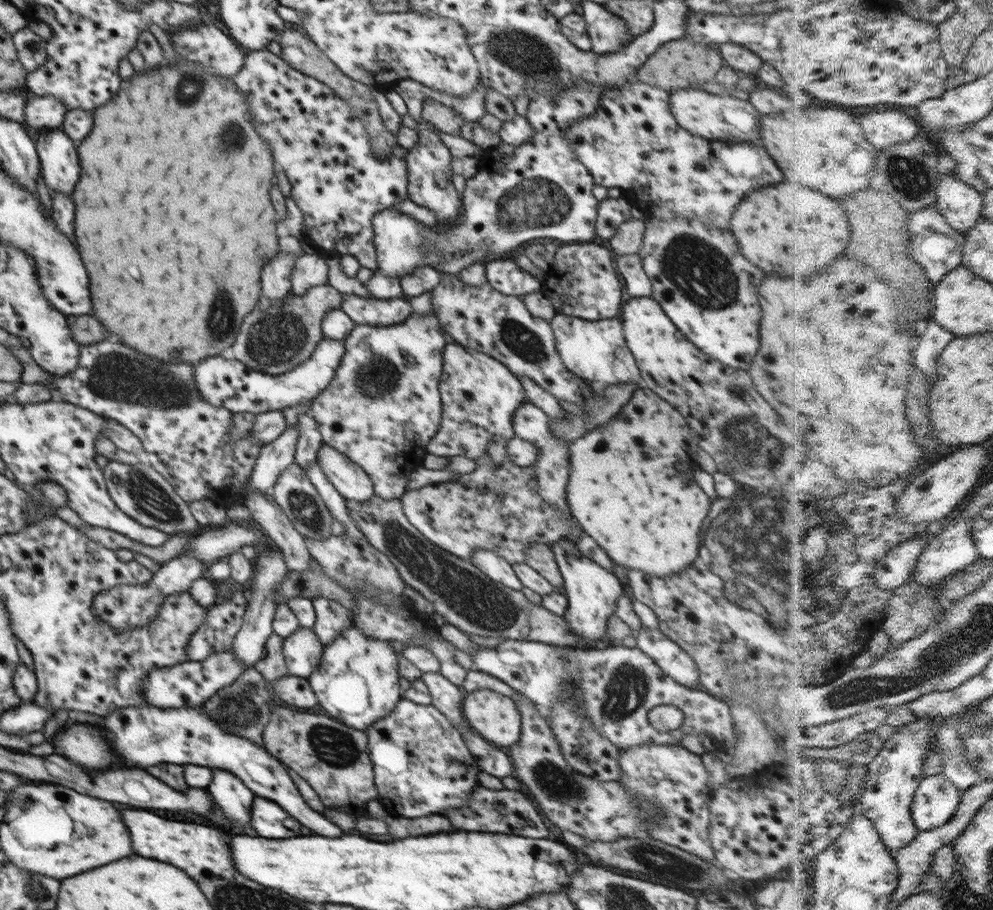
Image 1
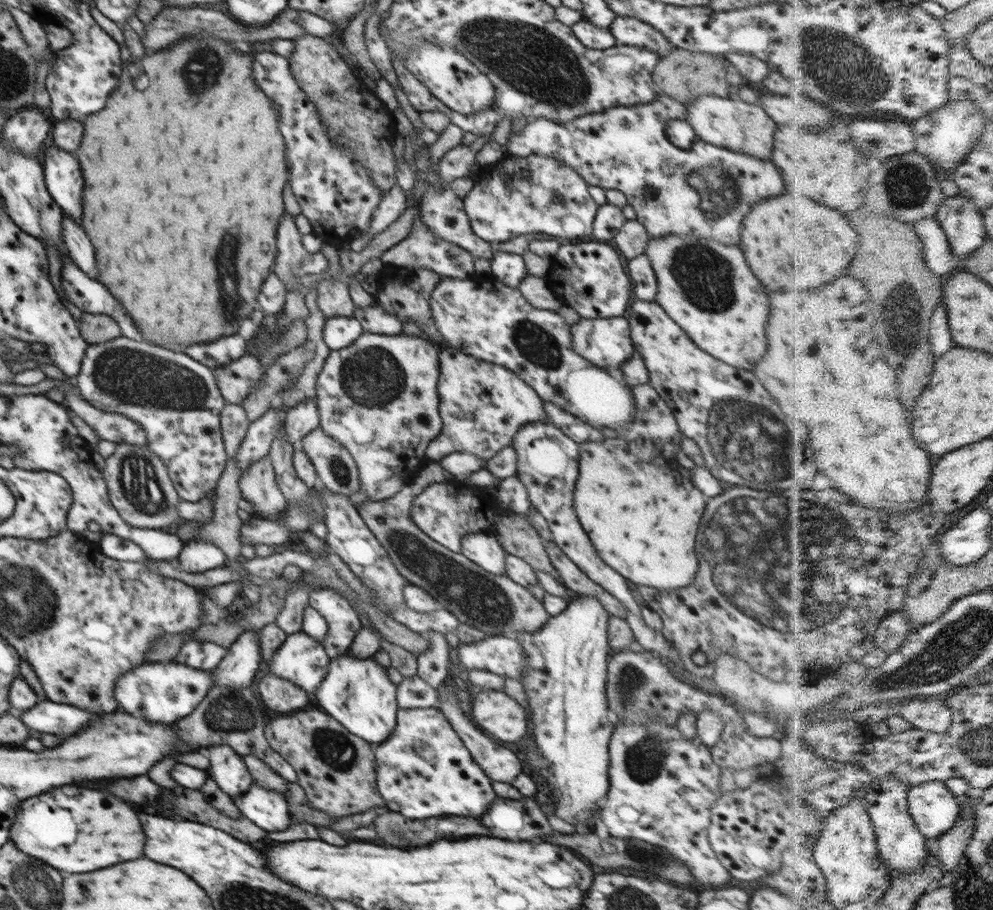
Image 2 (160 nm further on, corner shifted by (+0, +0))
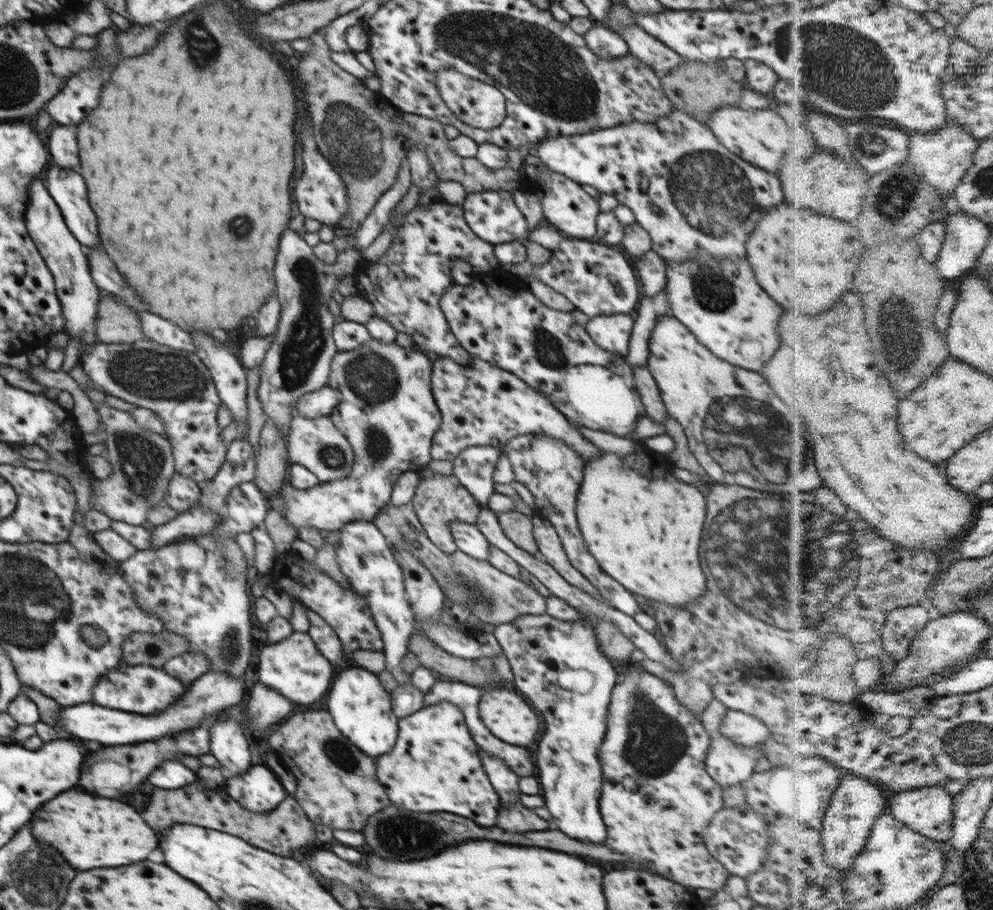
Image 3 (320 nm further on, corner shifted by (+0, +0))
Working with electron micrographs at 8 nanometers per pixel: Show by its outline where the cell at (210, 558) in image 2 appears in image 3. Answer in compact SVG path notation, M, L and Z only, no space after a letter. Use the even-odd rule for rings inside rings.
M252 481L242 482L232 488L225 506L223 522L220 524L220 529L216 530L215 537L235 537L238 533L252 533L256 527L262 527L269 512L266 501L268 501L268 498L258 490L258 487Z

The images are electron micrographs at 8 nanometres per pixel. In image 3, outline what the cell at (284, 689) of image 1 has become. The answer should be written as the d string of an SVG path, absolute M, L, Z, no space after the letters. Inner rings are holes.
M256 683L245 698L247 705L247 731L253 736L274 728L288 716L296 705L279 692Z

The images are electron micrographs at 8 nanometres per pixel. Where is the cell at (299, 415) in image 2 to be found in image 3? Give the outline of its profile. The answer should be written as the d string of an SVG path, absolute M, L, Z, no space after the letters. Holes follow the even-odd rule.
M330 385L307 392L297 398L294 413L306 418L318 418L319 416L330 415L339 406L339 402L341 401L339 394L341 392Z

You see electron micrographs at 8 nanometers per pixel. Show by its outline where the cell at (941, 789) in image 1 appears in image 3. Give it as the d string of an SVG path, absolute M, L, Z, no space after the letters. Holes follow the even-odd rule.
M943 785L894 793L891 804L894 816L922 835L937 841L947 841L955 835L955 795Z

